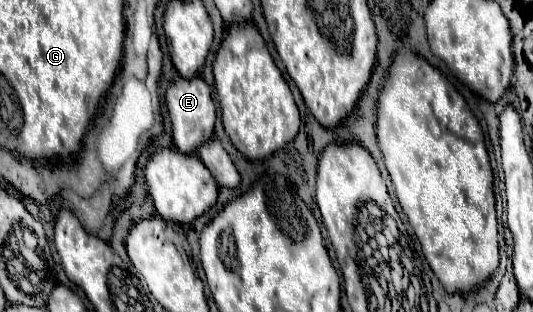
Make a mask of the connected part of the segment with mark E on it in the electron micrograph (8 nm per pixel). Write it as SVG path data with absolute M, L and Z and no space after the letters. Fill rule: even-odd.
M194 76L192 80L180 78L180 80L172 82L166 92L166 108L168 108L170 120L172 120L174 146L182 154L194 154L198 150L198 146L202 146L202 142L208 142L212 138L214 120L216 120L216 106L212 102L208 84L200 76Z

